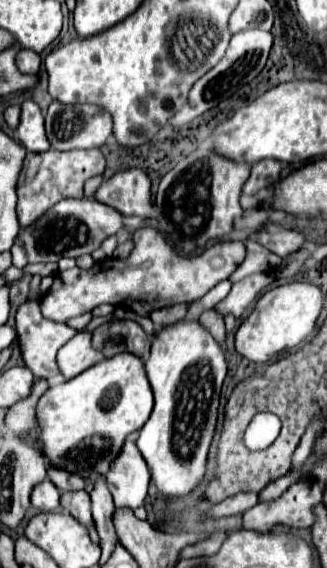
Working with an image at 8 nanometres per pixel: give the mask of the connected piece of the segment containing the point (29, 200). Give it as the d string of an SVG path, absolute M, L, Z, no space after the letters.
M47 150L47 152L27 152L23 170L19 174L17 182L17 218L21 228L31 226L49 206L55 206L61 202L61 198L83 198L83 184L91 176L103 174L105 170L105 158L101 150L69 150L69 152L57 152L57 150Z

